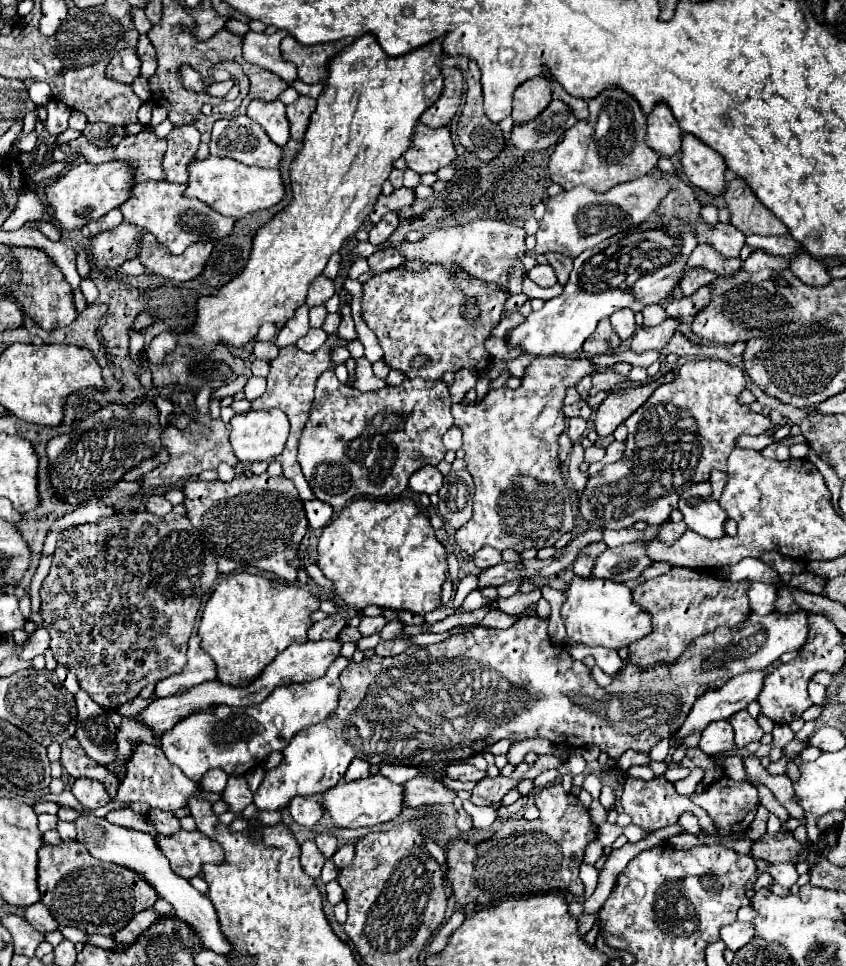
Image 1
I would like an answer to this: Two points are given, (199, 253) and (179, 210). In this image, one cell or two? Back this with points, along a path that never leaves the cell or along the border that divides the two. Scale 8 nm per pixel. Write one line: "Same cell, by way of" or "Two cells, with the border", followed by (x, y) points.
Two cells, with the border (148, 235), (155, 237), (161, 245), (167, 247), (176, 256), (182, 255), (192, 244), (214, 242)

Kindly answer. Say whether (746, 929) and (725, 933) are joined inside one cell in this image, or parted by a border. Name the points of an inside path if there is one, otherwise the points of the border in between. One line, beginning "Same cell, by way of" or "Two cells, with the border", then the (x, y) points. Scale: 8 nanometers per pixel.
Same cell, by way of (737, 936)

